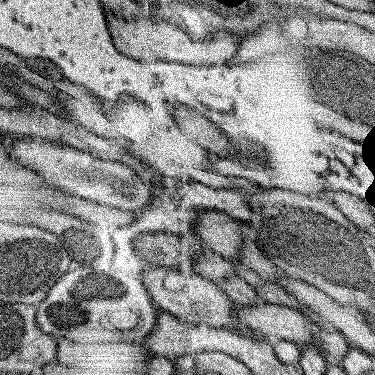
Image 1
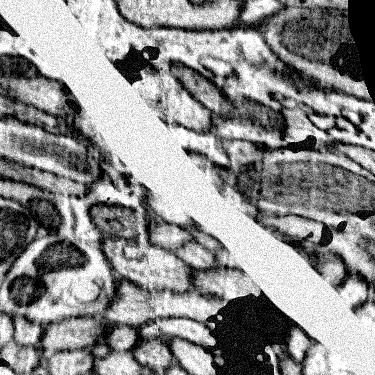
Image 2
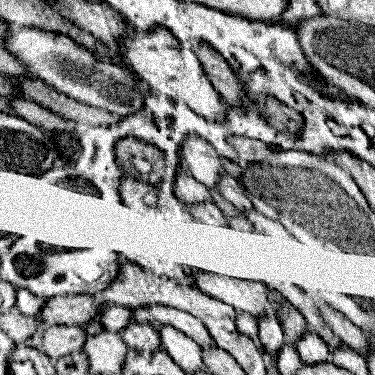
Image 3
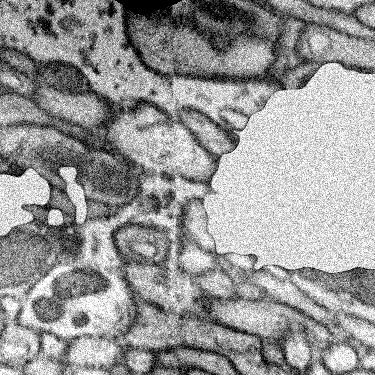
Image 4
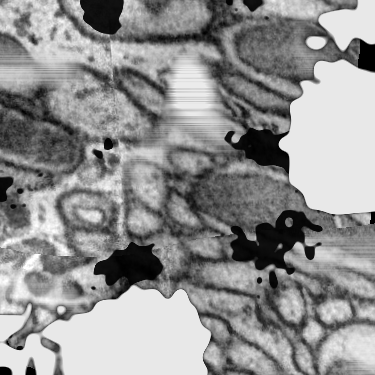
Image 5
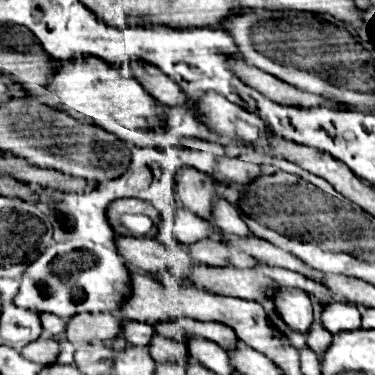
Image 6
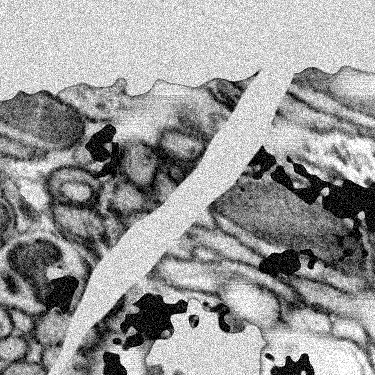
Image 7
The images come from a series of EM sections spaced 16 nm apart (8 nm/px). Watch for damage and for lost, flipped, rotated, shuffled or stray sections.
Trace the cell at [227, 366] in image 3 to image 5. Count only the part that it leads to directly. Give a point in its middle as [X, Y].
[244, 357]

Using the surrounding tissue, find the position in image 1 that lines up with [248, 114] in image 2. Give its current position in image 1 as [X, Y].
[245, 150]

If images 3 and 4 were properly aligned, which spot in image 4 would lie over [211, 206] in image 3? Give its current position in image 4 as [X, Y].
[220, 275]

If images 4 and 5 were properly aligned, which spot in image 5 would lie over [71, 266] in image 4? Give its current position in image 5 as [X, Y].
[20, 238]

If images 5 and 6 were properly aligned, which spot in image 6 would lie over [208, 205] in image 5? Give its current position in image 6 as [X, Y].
[256, 213]

